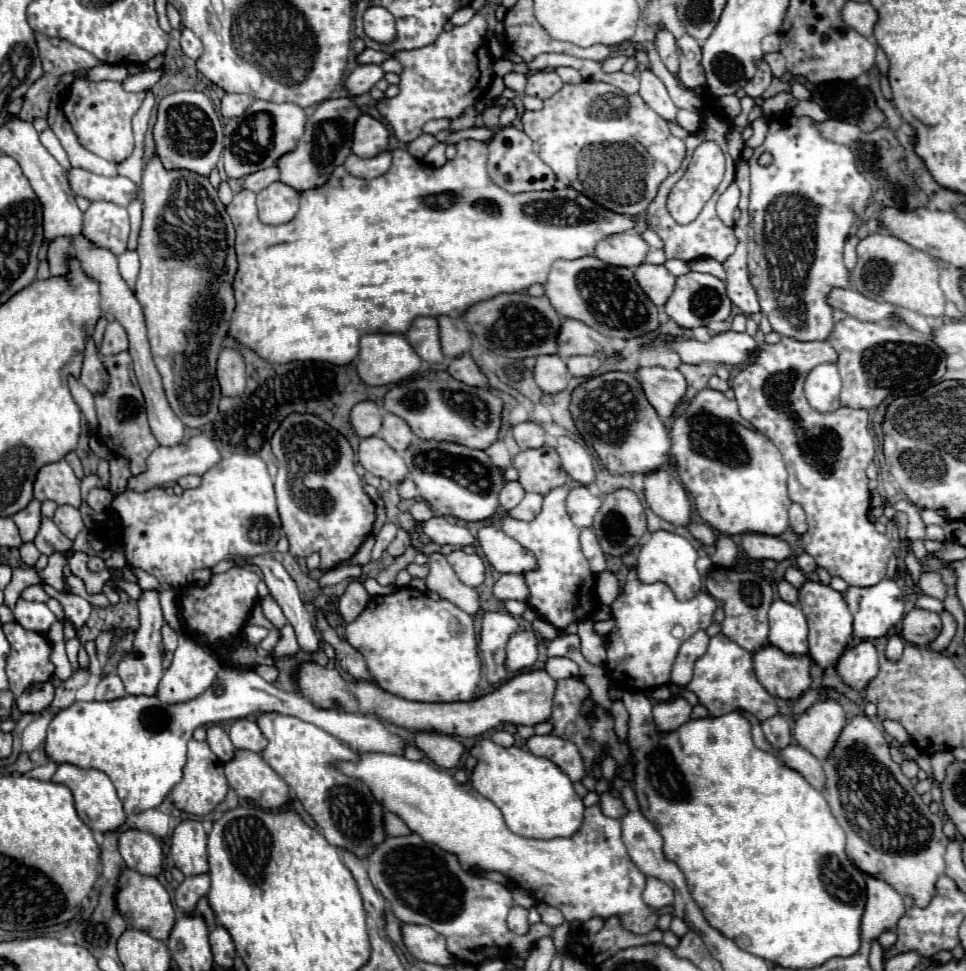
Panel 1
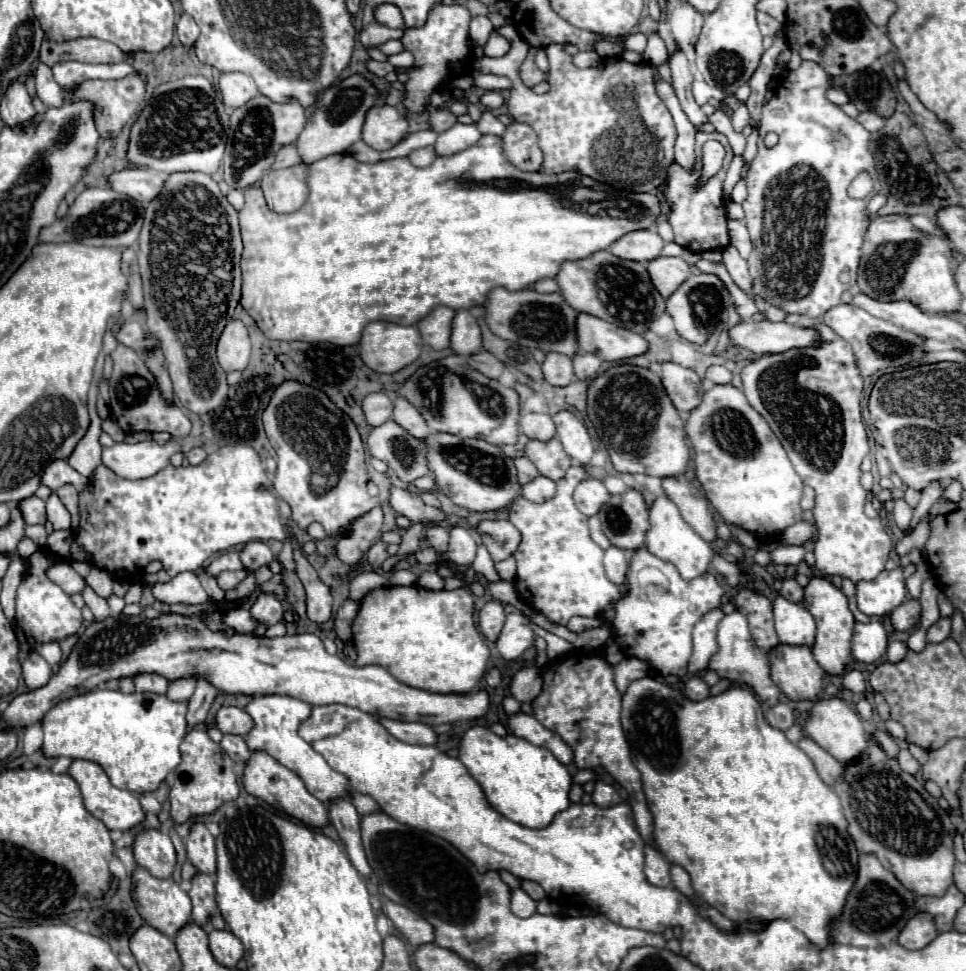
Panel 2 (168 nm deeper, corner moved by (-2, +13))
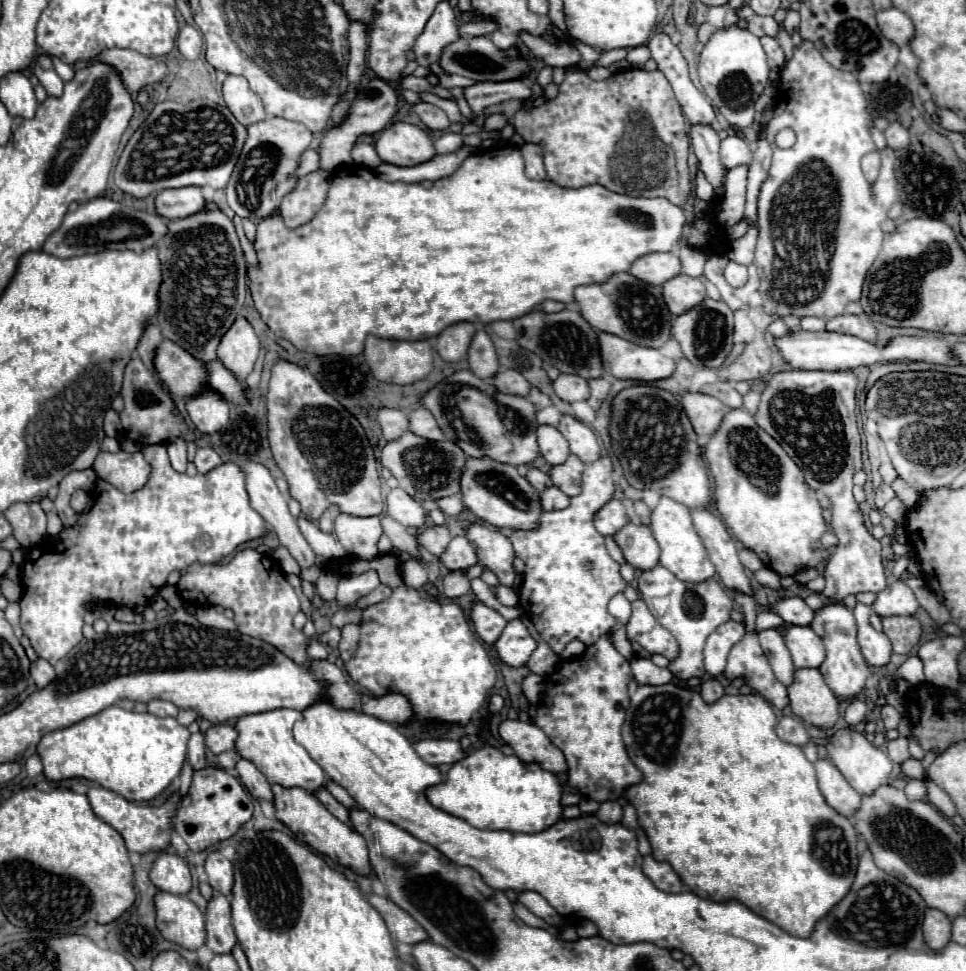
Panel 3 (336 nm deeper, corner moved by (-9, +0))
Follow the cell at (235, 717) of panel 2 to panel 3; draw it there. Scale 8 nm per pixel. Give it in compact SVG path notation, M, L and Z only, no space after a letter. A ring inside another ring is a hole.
M231 723L213 725L205 731L205 747L215 755L223 751L231 751L235 747L235 739L237 739L237 731Z

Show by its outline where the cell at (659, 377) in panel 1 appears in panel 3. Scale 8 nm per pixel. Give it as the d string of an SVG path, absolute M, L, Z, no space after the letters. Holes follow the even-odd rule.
M685 393L681 399L695 433L711 437L719 429L727 407L719 399L703 393Z

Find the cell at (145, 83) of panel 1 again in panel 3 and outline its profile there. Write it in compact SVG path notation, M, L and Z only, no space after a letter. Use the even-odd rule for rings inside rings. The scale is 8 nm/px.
M53 59L53 67L55 67L55 73L63 79L63 81L69 81L69 79L73 79L73 67L69 67L67 63L63 63L61 59Z

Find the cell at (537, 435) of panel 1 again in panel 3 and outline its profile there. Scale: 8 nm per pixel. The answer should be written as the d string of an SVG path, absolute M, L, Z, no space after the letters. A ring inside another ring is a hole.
M541 425L537 429L537 437L539 437L539 447L541 447L541 455L547 459L547 463L551 465L561 465L567 461L567 457L571 455L569 451L569 443L567 439L551 425Z

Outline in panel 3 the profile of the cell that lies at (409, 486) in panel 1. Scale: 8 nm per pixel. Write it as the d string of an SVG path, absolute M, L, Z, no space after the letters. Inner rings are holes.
M453 495L453 497L445 497L445 499L439 499L437 501L439 509L445 513L445 515L451 515L451 517L457 517L461 511L465 511L465 505L463 505L463 499L459 495Z

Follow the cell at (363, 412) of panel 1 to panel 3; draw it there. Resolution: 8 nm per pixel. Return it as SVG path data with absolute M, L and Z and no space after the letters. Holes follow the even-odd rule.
M381 409L377 413L377 421L387 441L395 441L409 431L409 417L401 409Z

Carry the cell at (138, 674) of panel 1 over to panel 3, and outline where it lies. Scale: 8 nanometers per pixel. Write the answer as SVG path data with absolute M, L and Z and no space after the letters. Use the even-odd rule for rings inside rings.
M153 699L153 701L149 701L147 703L147 711L151 713L151 715L157 715L157 717L177 717L177 707L173 705L173 703L169 703L169 701L161 701L161 699Z

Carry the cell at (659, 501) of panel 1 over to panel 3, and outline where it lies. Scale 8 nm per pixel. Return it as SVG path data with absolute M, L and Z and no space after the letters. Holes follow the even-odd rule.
M707 509L691 511L691 513L693 513L695 529L705 543L705 549L709 551L711 563L715 565L721 583L729 591L737 591L737 593L753 597L751 579L745 573L745 569L739 561L739 555L737 555L739 547L733 541L733 537L729 535L725 523Z

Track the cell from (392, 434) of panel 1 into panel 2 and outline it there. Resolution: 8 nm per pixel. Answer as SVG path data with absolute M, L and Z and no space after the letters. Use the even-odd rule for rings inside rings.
M396 398L394 400L394 412L392 412L392 420L402 426L410 436L422 440L426 434L430 434L430 428L426 426L424 418L418 414L418 410L414 410L414 406L410 406L410 402L406 402L404 398Z

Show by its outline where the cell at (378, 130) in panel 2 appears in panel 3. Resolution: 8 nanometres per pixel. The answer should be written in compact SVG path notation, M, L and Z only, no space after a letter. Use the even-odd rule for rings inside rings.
M393 123L375 143L379 157L385 163L399 167L413 167L435 157L435 147L429 133L411 123Z

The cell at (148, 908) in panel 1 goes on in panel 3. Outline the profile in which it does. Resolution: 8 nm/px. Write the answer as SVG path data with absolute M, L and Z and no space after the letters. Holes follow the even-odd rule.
M161 891L155 897L155 907L157 927L165 939L189 951L197 951L201 945L205 945L205 915L193 901Z

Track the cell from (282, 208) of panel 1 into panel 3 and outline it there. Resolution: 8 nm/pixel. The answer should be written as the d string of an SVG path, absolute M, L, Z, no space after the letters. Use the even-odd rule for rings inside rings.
M325 169L315 171L313 175L305 175L299 179L297 187L285 195L279 215L289 229L301 227L313 219L313 215L323 207L329 191L331 173Z

